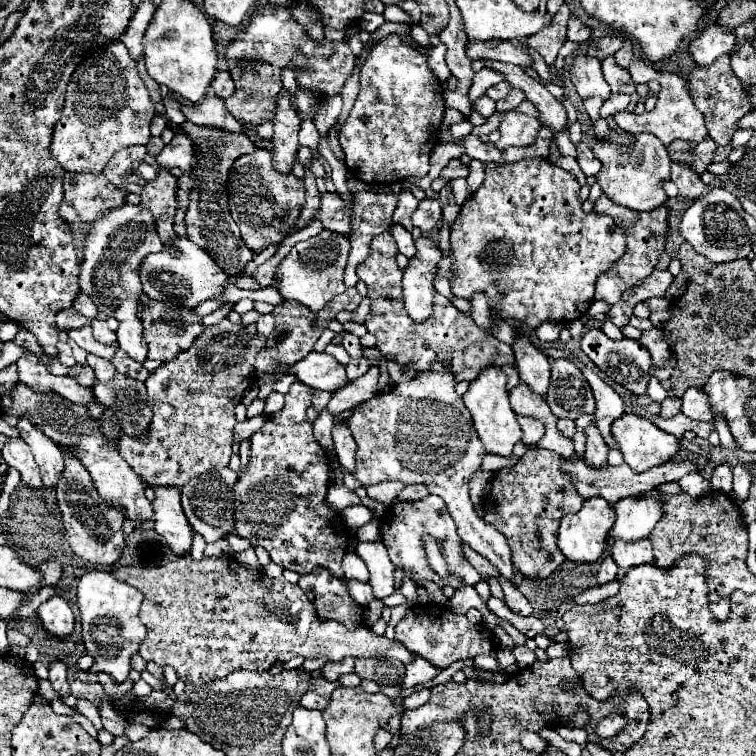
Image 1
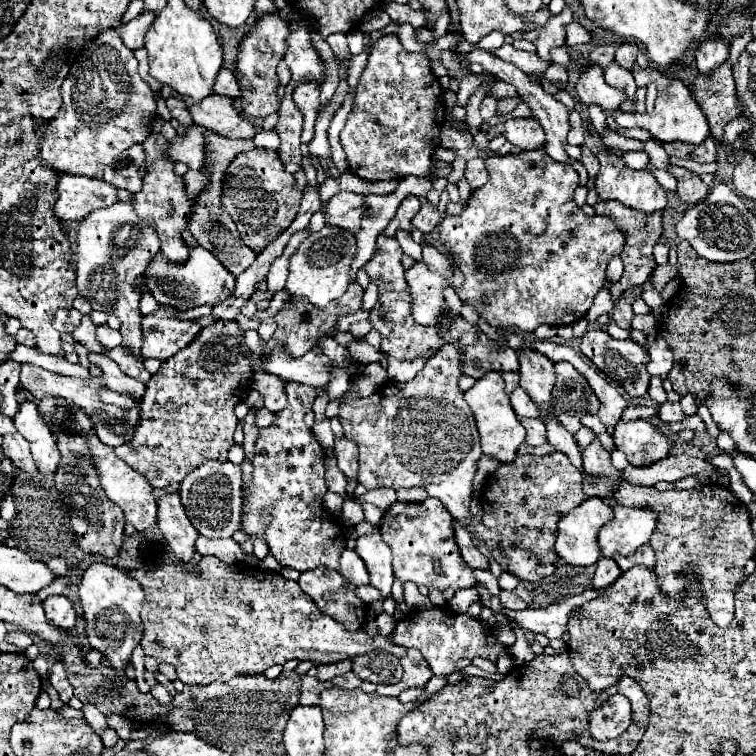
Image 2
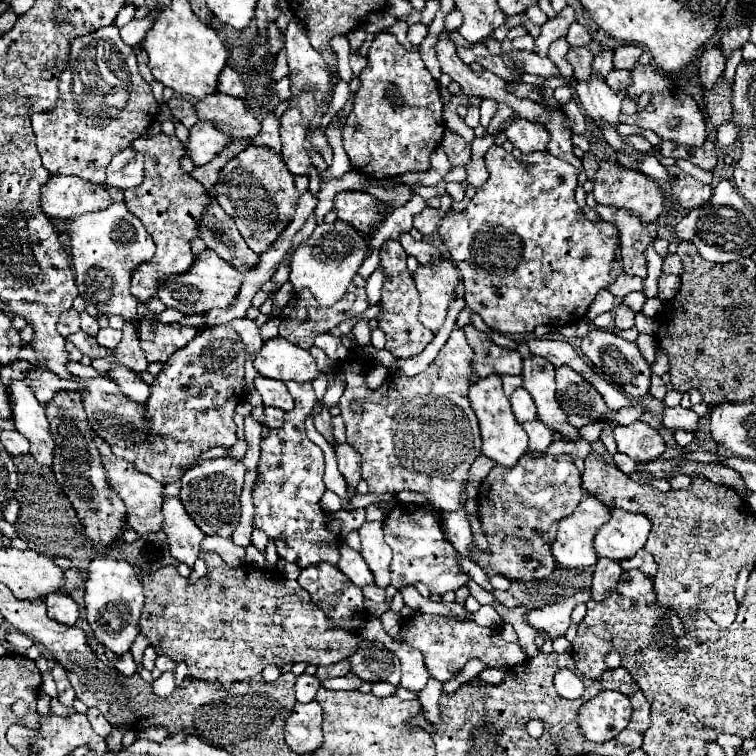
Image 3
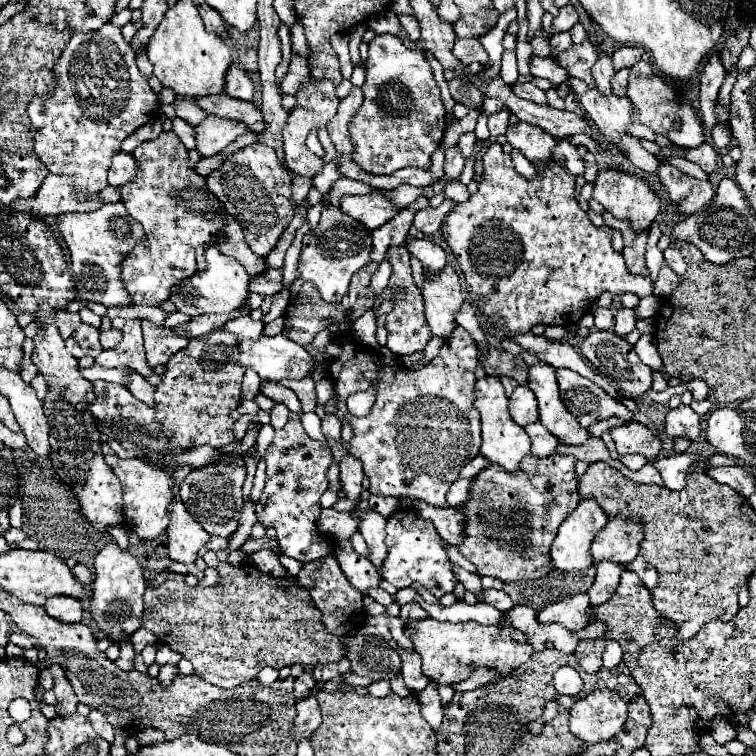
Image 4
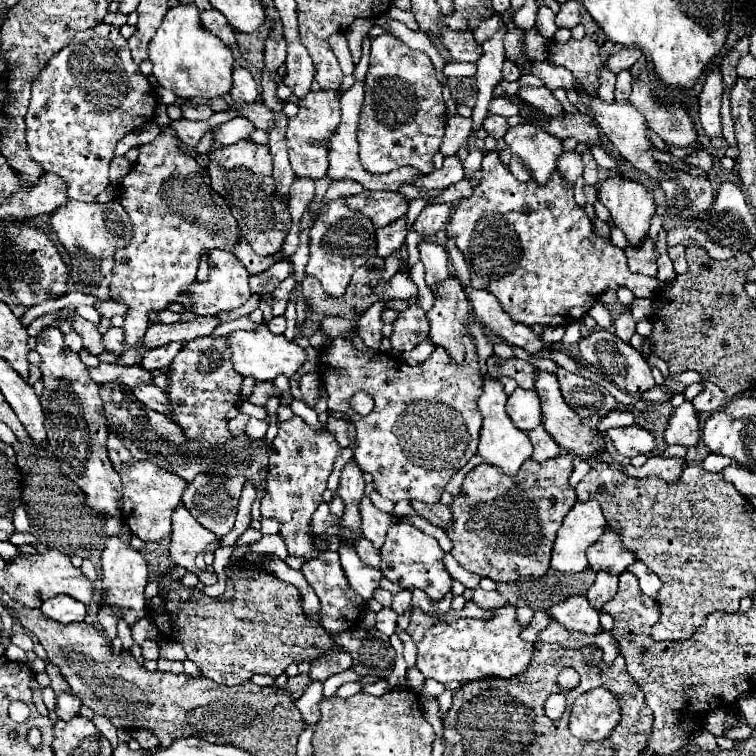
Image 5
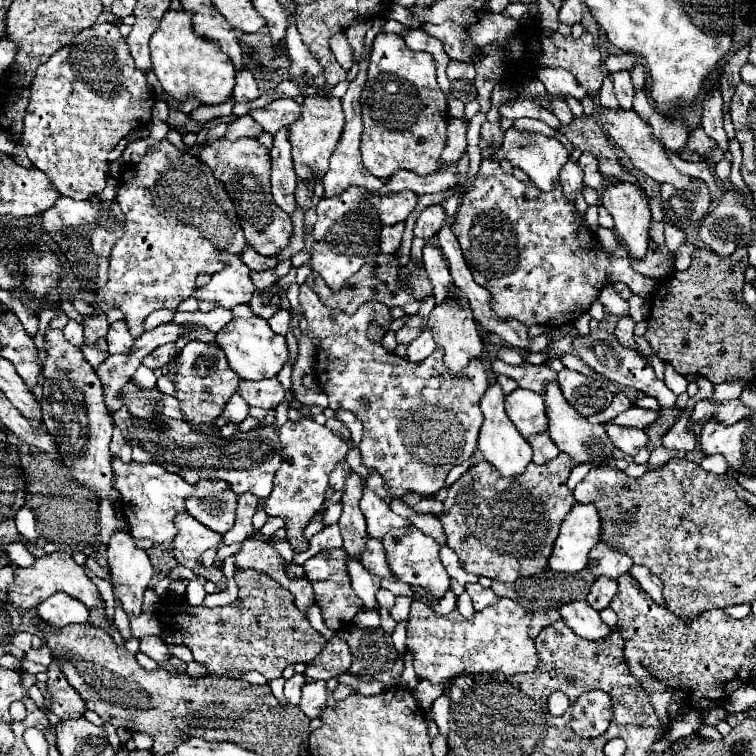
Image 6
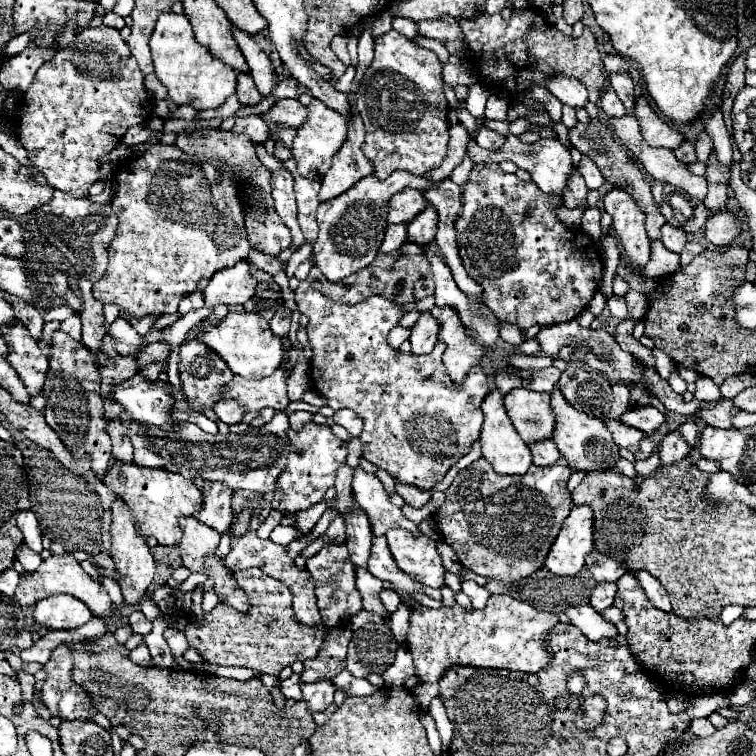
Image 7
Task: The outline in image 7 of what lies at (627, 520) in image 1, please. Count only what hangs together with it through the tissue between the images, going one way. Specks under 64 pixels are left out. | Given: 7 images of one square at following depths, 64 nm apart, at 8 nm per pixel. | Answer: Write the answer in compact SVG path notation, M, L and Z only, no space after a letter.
M594 550L586 556L586 568L590 570L590 574L594 576L596 582L616 582L626 572L624 564L612 560L610 556L604 556L598 550Z

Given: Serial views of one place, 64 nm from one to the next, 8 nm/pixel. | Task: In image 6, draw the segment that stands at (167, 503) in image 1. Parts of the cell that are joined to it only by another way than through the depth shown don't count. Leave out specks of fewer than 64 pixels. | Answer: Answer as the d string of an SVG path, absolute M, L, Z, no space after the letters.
M182 512L176 516L174 520L176 528L178 528L178 536L172 542L174 548L174 558L190 568L194 574L198 576L206 576L208 580L212 580L220 590L226 590L226 578L224 572L216 566L206 568L200 562L200 556L208 550L208 548L216 548L222 542L222 534L206 528L204 524L200 524L196 518L192 518L188 512Z

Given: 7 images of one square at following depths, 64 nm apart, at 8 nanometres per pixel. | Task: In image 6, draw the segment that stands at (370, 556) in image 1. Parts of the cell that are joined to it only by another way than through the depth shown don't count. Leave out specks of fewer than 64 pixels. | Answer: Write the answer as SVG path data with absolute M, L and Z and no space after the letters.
M362 482L362 498L360 498L360 508L366 516L368 524L368 536L370 538L384 538L384 534L392 528L400 526L412 526L408 518L398 516L392 512L388 502L380 498L372 488L368 488L366 482Z

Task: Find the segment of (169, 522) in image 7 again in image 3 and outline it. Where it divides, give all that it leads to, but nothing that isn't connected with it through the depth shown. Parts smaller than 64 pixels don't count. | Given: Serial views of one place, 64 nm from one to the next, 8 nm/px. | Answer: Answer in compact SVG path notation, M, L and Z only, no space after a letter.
M96 436L96 446L100 450L102 456L102 464L108 472L108 482L118 490L120 498L126 504L126 522L128 526L132 526L140 536L150 534L150 532L158 532L164 526L164 516L162 516L162 502L164 502L164 484L160 484L158 480L152 480L148 474L142 474L134 464L128 464L128 460L116 458L110 450L110 444L100 440Z

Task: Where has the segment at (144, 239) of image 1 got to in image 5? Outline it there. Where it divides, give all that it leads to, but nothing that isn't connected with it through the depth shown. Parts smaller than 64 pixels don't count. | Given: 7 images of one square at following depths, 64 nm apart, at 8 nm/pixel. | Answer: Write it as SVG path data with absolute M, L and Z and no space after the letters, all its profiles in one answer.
M70 200L68 204L56 208L56 212L48 214L48 224L56 234L58 242L70 254L70 276L76 284L80 284L84 294L92 294L100 300L110 300L110 270L114 264L114 250L124 246L132 238L132 224L126 210L118 200L110 200L106 204L86 204Z

